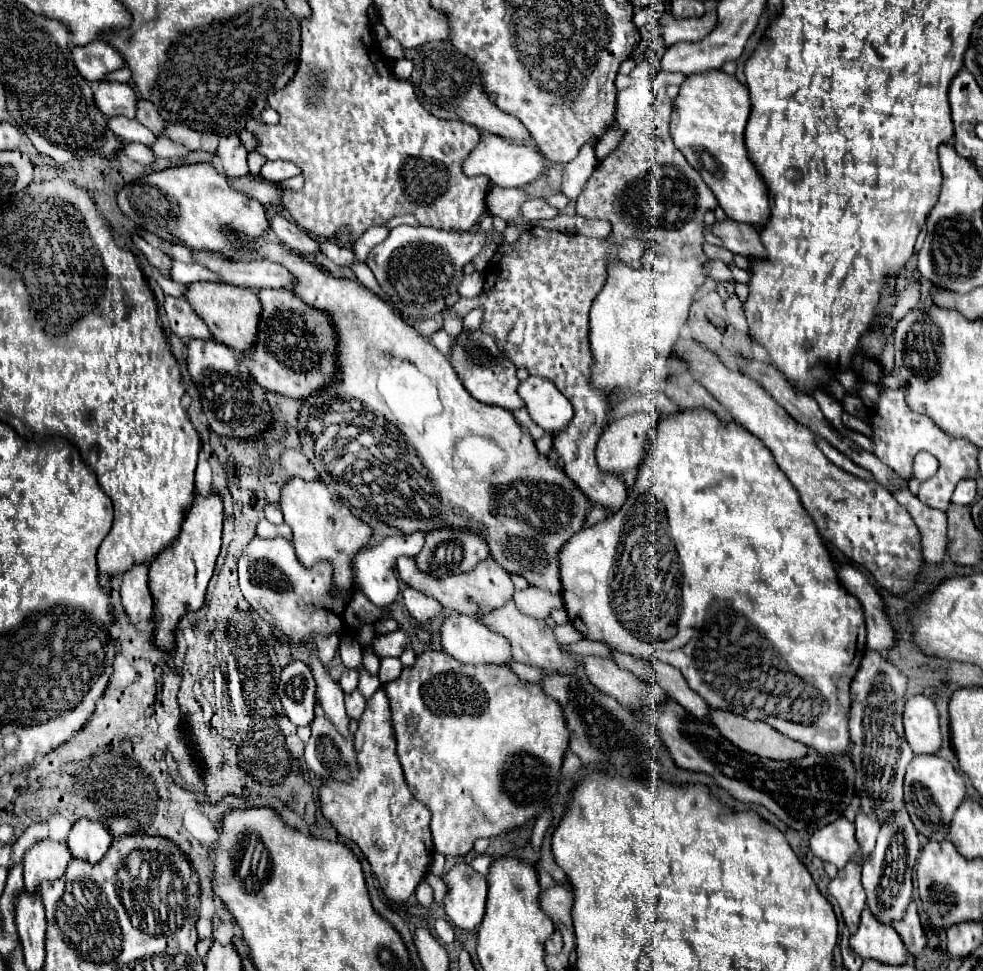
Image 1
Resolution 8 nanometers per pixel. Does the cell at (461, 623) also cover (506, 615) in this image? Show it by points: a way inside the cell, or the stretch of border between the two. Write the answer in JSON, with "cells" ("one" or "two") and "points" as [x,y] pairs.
{"cells":"two","points":[[478,619],[485,626],[488,626],[489,630],[501,634],[503,638],[506,638],[506,641],[509,641],[512,659]]}

